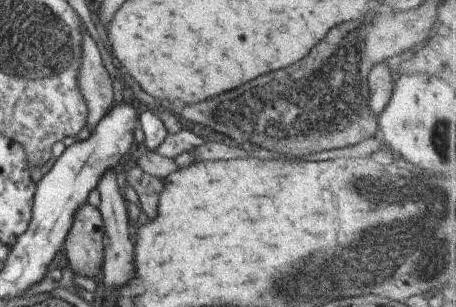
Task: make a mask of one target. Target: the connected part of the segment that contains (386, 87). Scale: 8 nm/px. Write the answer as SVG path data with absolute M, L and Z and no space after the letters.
M387 61L375 63L369 71L370 108L373 114L380 115L390 101L394 89L395 76Z

